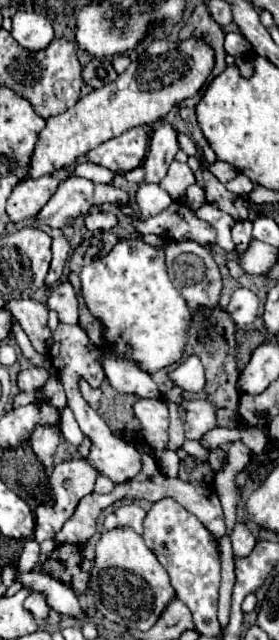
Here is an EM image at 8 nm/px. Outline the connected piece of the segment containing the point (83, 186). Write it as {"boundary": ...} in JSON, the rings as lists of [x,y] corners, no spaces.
{"boundary":[[[70,177],[70,179],[66,179],[66,181],[60,183],[58,191],[56,191],[56,193],[50,197],[50,201],[42,207],[42,211],[38,213],[38,221],[46,223],[46,225],[50,225],[50,227],[62,229],[62,227],[66,227],[68,223],[72,223],[76,217],[88,215],[90,207],[94,207],[94,205],[104,205],[104,203],[114,203],[114,205],[118,205],[118,207],[122,209],[122,213],[132,219],[132,223],[134,223],[136,219],[142,219],[142,217],[136,213],[130,195],[128,195],[124,189],[116,189],[116,187],[112,187],[112,185],[102,185],[102,183],[94,183],[94,181],[80,179],[80,177]]]}

